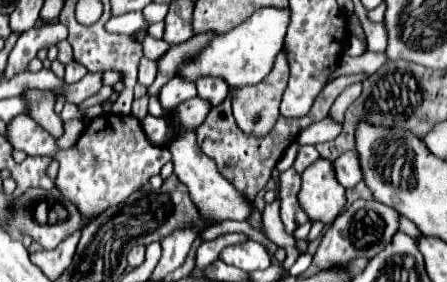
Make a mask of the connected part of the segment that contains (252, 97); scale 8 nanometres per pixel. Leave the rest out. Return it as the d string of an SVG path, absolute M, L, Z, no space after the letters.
M280 53L276 57L276 63L270 71L270 75L264 79L264 83L258 83L254 87L240 87L240 89L234 89L234 99L232 99L232 109L234 109L234 119L238 123L238 127L246 133L246 135L254 135L254 137L264 137L268 135L278 117L280 117L280 99L282 99L282 93L288 85L288 61L284 59L284 53Z

